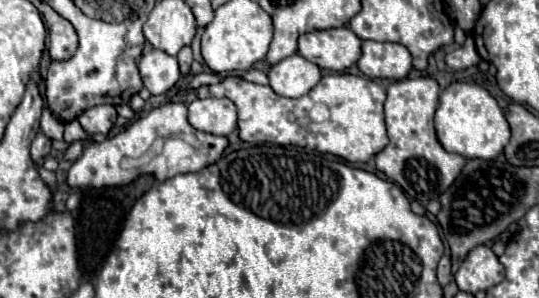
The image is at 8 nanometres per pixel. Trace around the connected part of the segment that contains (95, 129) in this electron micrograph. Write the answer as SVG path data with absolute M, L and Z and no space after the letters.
M97 105L81 111L77 121L87 133L103 133L107 135L111 131L113 119L117 117L117 111L113 105Z

